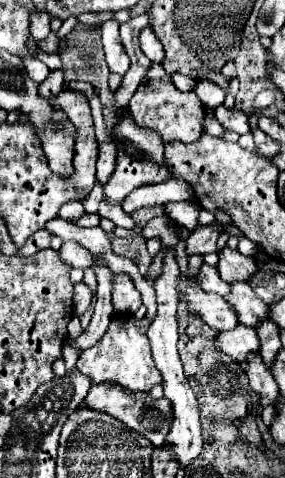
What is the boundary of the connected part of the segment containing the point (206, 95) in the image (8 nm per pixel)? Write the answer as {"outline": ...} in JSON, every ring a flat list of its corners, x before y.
{"outline":[[198,80,194,92,198,94,198,98,202,100,202,104,206,108,216,108,224,102,224,90,220,86,216,86,214,82,208,80]]}

